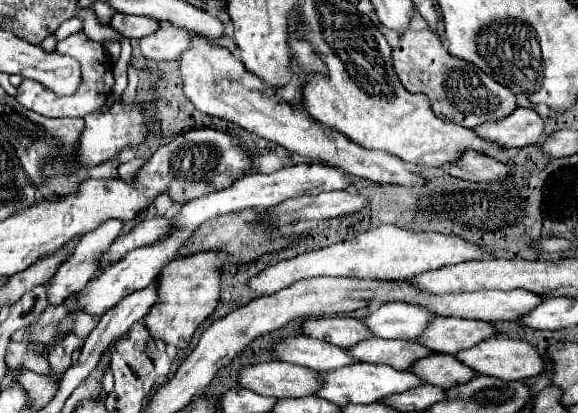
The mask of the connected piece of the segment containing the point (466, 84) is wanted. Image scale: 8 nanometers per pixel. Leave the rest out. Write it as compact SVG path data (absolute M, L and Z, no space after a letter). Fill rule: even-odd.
M430 29L408 31L404 37L400 37L396 49L392 51L392 59L402 85L412 93L424 93L430 99L434 113L442 119L462 123L474 129L486 121L500 121L518 107L516 95L512 91L492 81L484 71L476 69L472 63L452 57L444 49L440 37Z

